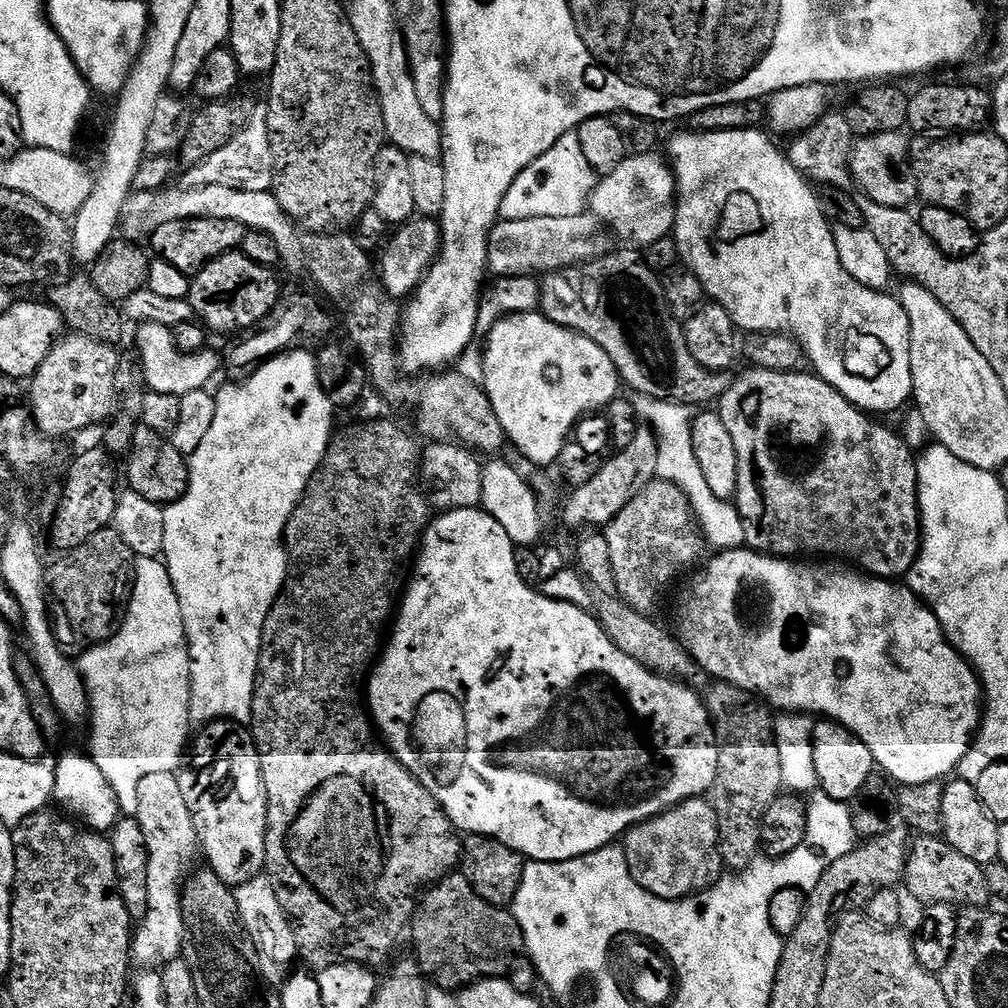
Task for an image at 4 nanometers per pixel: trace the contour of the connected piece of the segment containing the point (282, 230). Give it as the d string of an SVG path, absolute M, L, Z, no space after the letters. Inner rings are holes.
M208 185L208 192L200 192L200 196L188 196L188 200L176 200L176 204L168 204L168 216L177 220L194 220L197 216L214 218L215 220L233 220L235 224L244 225L245 229L261 228L276 243L278 251L290 267L296 268L305 263L300 252L298 228L283 212L269 191L264 196L240 196L242 189L227 189L224 186Z

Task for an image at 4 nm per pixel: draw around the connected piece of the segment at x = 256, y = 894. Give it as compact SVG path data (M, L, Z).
M261 873L252 880L233 889L238 903L238 910L244 918L252 918L252 934L250 935L257 948L257 964L261 979L281 987L286 984L297 963L299 948L297 938L293 932L288 916L282 910L281 902L277 898L276 886L272 877Z

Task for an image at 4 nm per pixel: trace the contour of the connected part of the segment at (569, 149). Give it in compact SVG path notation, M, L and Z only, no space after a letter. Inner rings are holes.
M565 134L547 152L541 152L531 164L521 167L516 181L500 203L500 216L504 218L528 216L570 216L585 211L589 196L596 188L598 173L586 162L582 154L579 135Z

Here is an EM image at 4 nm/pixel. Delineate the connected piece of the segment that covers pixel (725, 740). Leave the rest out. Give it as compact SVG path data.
M716 682L713 685L713 688L706 692L706 703L714 721L716 745L720 749L718 750L718 774L710 793L710 803L720 819L722 833L720 850L724 854L724 863L729 869L740 870L757 855L760 847L760 827L764 815L784 788L782 758L778 758L773 709L761 697L748 692L745 688L725 682Z

